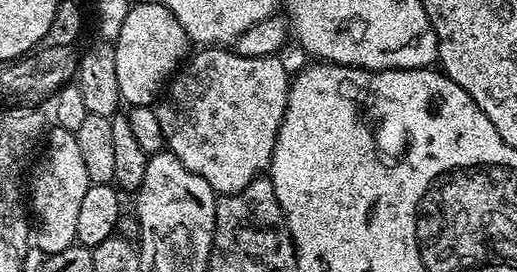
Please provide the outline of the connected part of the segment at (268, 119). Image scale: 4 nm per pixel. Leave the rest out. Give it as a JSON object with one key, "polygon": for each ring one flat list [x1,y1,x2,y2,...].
{"polygon":[[200,48,197,51,169,81,162,97,155,103,158,125,162,128,165,147,178,156,190,172,202,176,217,195,233,194,271,167,278,128,282,128,286,116,290,73,280,56,242,56,232,48]]}

